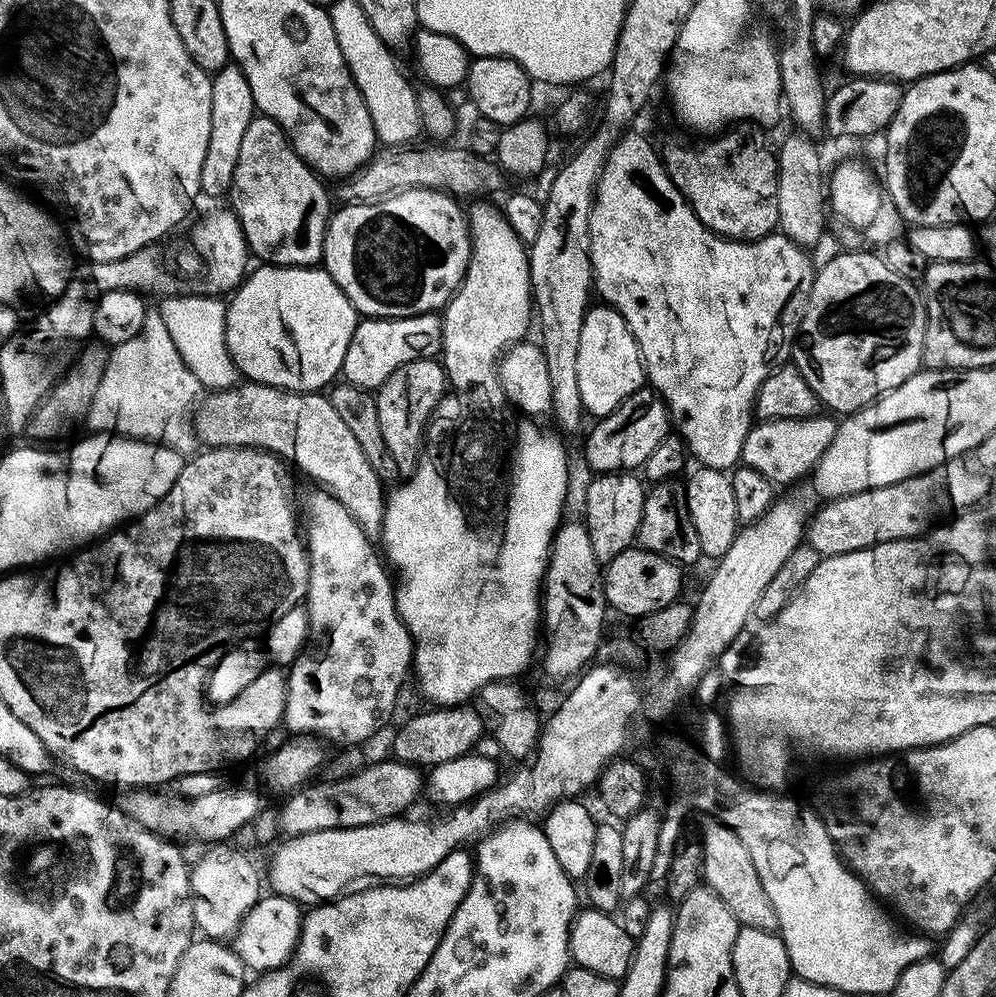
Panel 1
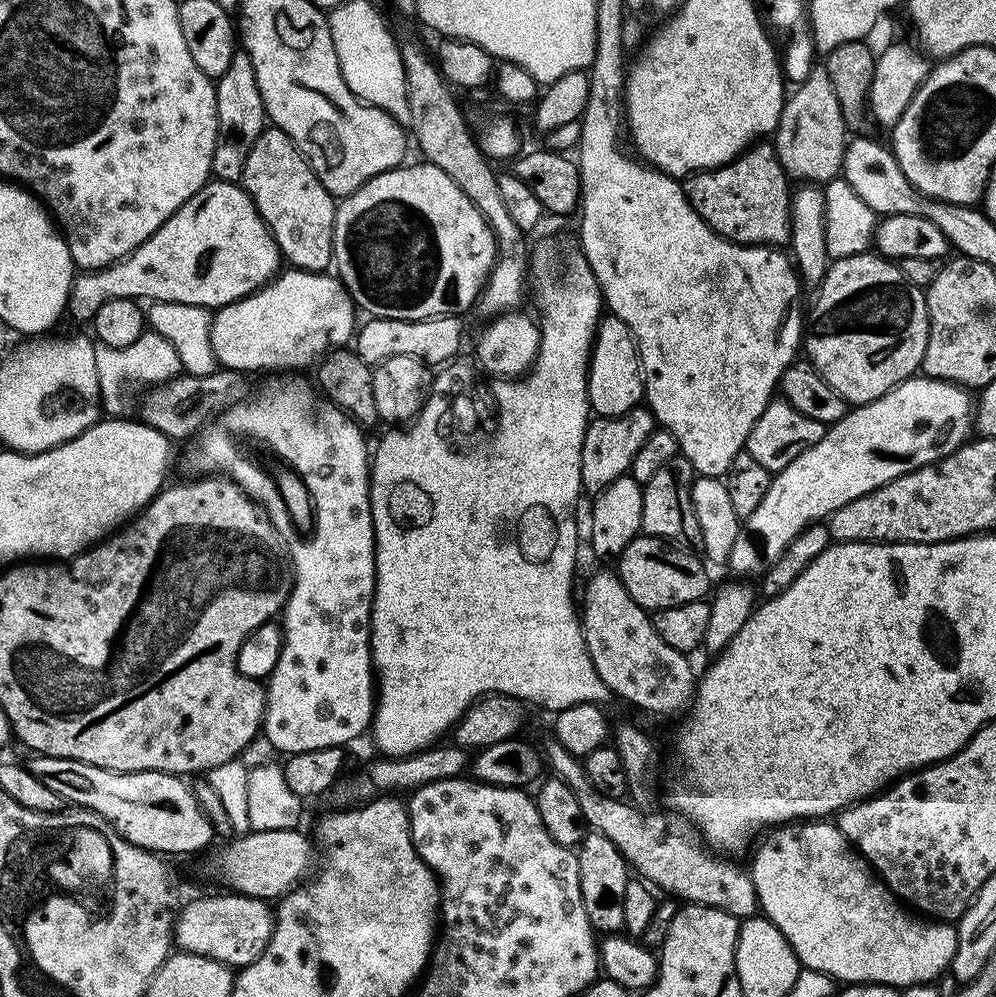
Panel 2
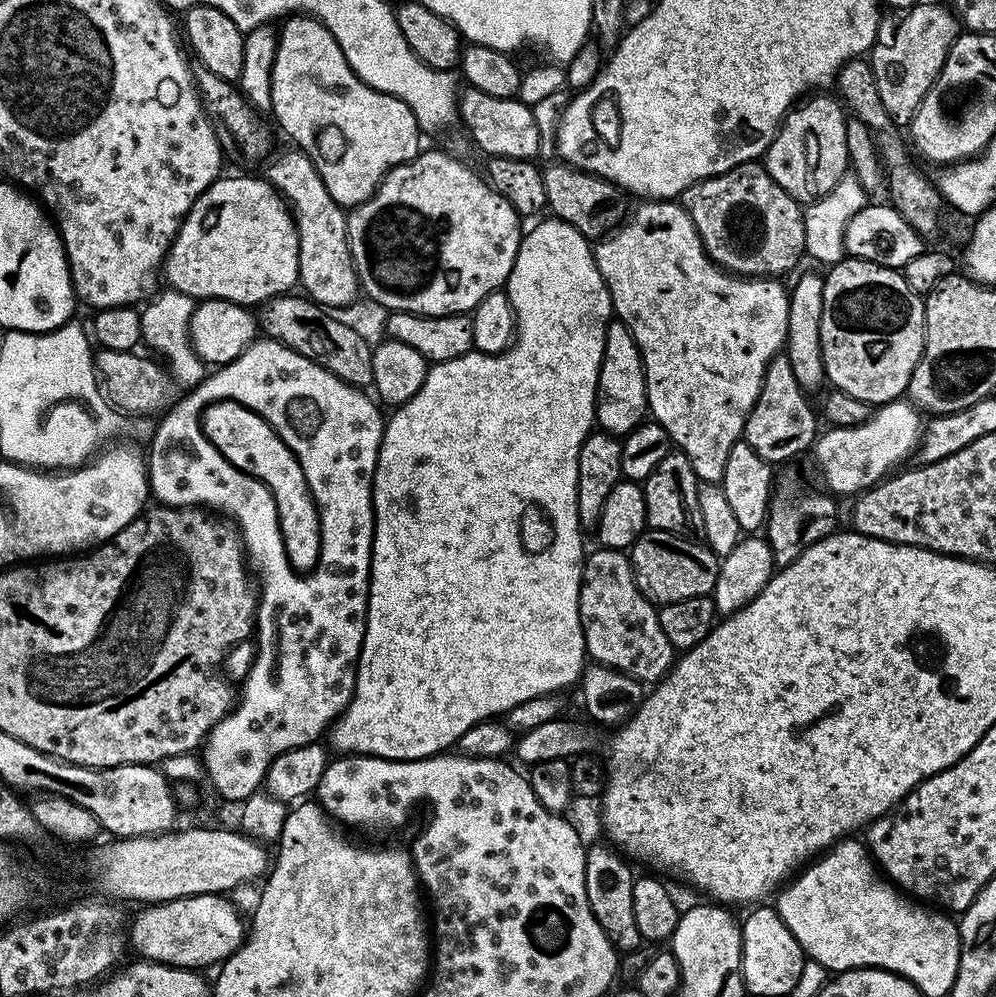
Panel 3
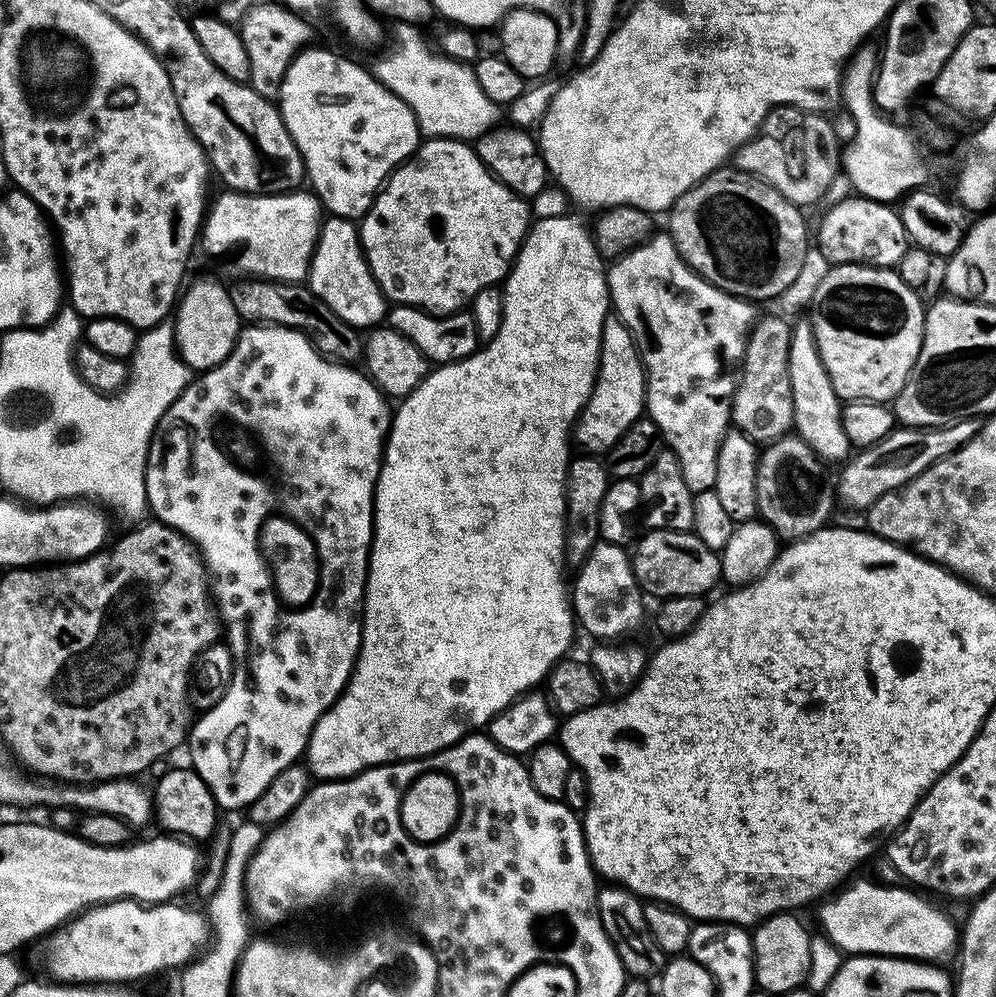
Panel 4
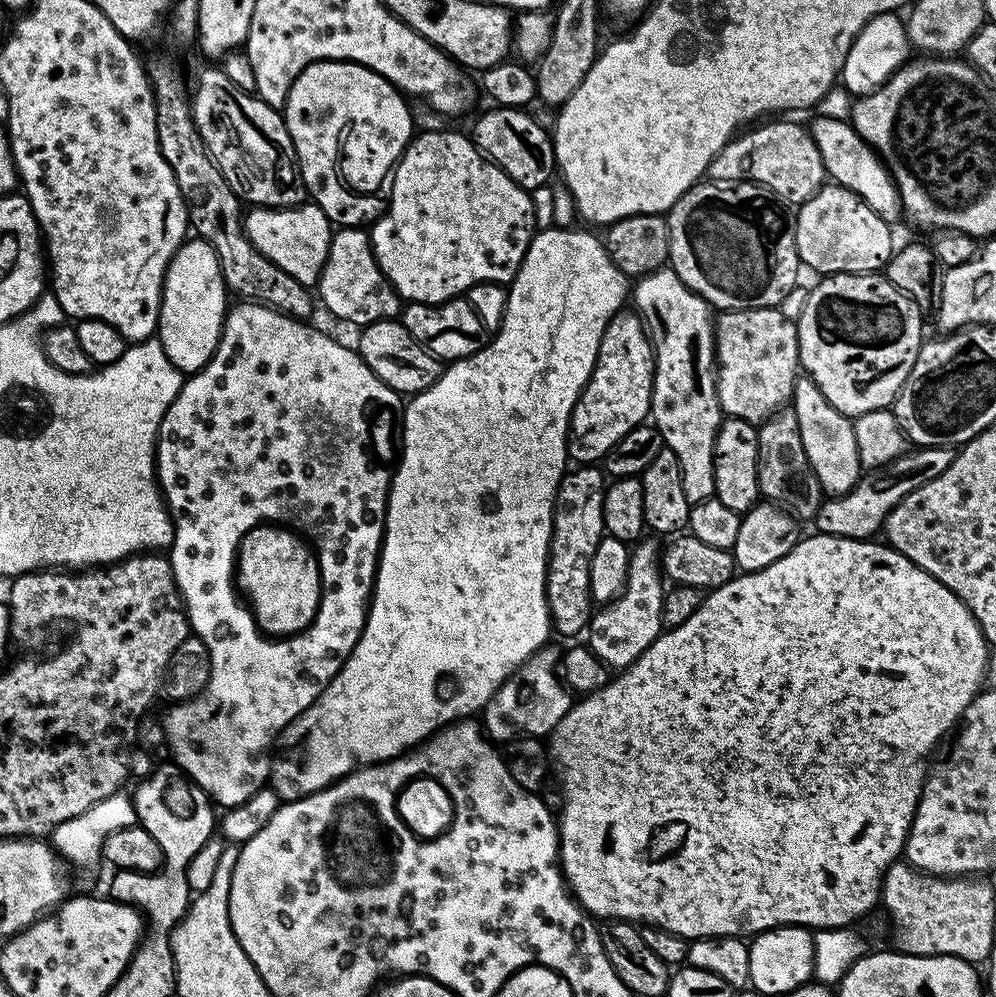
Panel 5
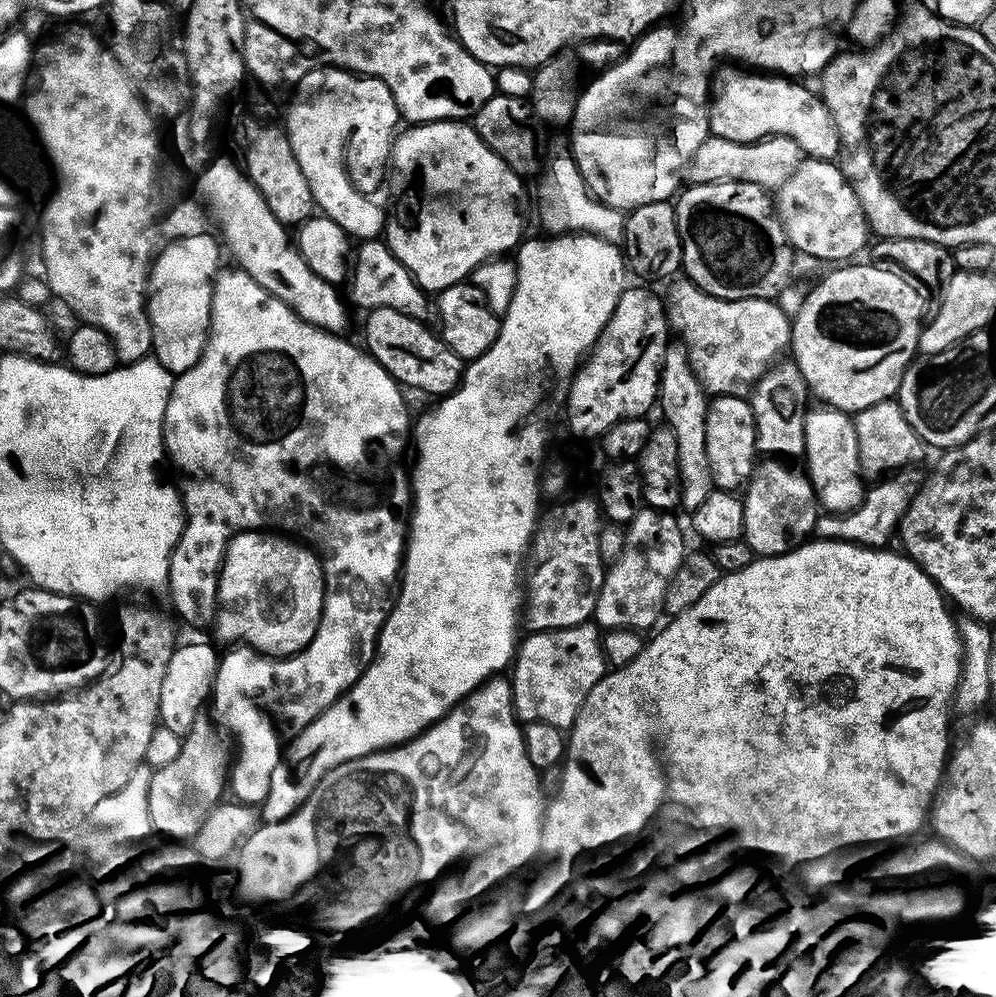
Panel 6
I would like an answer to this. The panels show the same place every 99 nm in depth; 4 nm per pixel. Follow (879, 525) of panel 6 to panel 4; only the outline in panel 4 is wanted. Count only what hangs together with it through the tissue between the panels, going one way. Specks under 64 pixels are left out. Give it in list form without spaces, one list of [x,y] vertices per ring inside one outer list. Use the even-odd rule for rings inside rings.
[[[979,419],[963,420],[945,428],[905,428],[897,427],[885,440],[880,440],[872,448],[859,449],[843,465],[840,481],[834,484],[834,496],[848,508],[867,508],[882,494],[890,494],[903,484],[909,484],[915,476],[922,474],[931,464],[937,464],[942,457],[957,452],[970,438],[974,438],[980,431]]]

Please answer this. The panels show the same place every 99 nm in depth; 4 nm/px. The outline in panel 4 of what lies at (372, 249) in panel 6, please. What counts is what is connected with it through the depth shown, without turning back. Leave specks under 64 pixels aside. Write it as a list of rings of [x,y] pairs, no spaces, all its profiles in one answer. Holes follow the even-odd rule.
[[[329,215],[321,223],[320,236],[308,264],[306,287],[326,306],[330,306],[330,310],[338,314],[342,322],[357,330],[368,330],[379,325],[390,308],[389,301],[364,258],[357,225],[342,216]]]

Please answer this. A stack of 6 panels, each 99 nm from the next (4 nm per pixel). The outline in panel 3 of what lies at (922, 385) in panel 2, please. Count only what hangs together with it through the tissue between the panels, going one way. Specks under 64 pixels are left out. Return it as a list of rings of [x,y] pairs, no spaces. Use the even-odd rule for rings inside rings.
[[[901,398],[879,405],[863,424],[855,424],[849,428],[829,427],[829,432],[825,436],[823,433],[814,445],[816,464],[824,475],[823,487],[832,494],[859,494],[880,483],[893,469],[903,465],[903,460],[911,452],[913,455],[919,449],[922,439],[920,416],[922,417],[921,409]]]

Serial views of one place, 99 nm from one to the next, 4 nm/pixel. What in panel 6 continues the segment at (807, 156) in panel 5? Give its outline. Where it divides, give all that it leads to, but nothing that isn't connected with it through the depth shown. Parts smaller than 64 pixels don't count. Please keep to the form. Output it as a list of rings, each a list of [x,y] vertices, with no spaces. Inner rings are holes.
[[[709,135],[708,139],[692,155],[692,163],[686,169],[686,176],[692,184],[713,184],[719,180],[741,180],[754,182],[765,190],[775,190],[798,170],[802,153],[793,140],[785,136],[772,136],[767,140],[755,140],[753,144],[730,142],[726,138]]]

